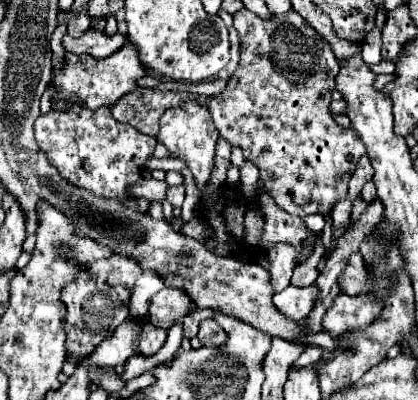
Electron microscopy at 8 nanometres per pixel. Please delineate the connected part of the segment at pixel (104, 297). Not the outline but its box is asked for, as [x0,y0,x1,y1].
[62,255,142,363]

